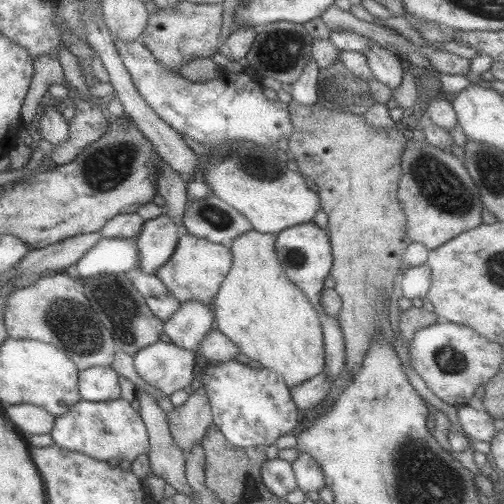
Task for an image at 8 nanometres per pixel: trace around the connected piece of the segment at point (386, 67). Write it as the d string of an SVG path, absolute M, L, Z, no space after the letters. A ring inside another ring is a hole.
M372 41L363 52L373 77L392 90L398 88L405 73L404 59L387 48Z

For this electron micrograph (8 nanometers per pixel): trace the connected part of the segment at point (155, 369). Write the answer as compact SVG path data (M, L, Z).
M161 340L133 354L136 372L144 382L168 397L190 386L198 359L197 352Z

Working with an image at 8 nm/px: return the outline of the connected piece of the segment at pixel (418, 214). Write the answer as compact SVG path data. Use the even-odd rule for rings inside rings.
M410 138L401 158L401 180L397 197L407 216L407 233L411 242L420 242L429 250L436 250L460 233L472 230L482 224L484 205L480 190L467 172L467 168L452 153L444 152L420 138Z

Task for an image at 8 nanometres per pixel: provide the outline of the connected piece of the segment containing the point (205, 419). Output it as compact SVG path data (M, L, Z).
M203 386L190 394L181 406L167 412L168 426L174 433L174 442L188 454L205 437L213 423L211 404Z

